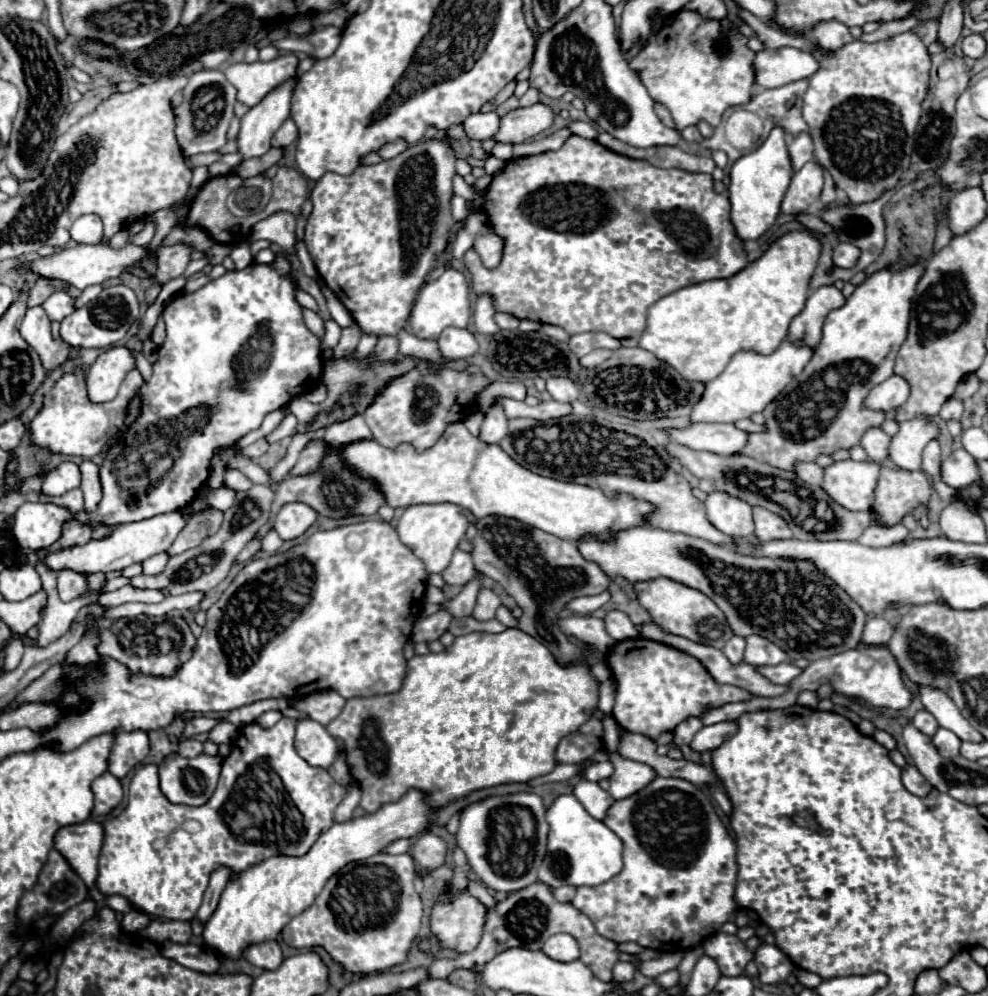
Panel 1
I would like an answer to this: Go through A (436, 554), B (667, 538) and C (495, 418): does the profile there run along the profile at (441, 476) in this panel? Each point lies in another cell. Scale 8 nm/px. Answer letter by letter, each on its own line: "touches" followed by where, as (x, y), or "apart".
A: touches (441, 502)
B: touches (615, 534)
C: touches (487, 442)

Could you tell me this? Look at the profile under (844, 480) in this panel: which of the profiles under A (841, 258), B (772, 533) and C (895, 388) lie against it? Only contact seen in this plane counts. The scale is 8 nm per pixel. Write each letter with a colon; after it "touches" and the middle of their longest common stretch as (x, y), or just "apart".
A: apart
B: apart
C: apart

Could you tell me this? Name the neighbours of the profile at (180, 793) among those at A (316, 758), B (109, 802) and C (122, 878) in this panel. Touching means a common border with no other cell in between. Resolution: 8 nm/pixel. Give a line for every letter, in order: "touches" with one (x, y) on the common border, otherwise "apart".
A: apart
B: apart
C: touches (183, 804)

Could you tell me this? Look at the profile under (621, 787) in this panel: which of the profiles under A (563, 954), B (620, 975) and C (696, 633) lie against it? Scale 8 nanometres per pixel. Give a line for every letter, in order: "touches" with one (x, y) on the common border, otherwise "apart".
A: apart
B: apart
C: apart

